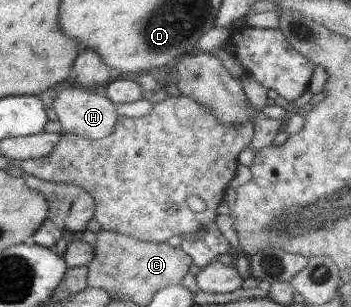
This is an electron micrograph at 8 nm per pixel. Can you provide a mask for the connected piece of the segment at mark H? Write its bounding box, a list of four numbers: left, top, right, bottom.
[53,86,118,140]

